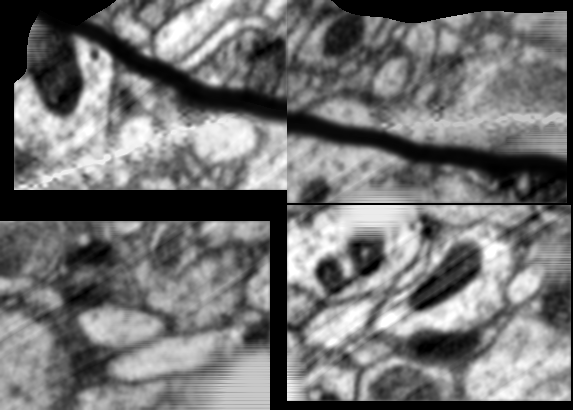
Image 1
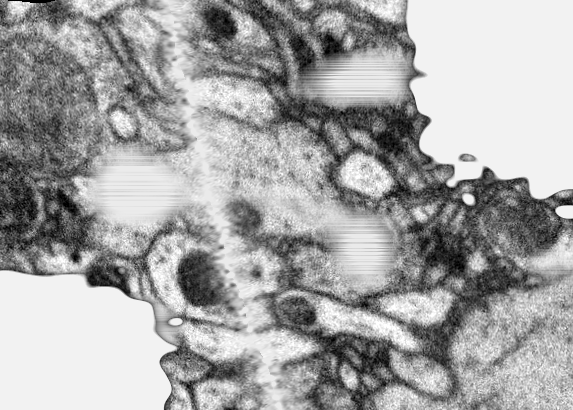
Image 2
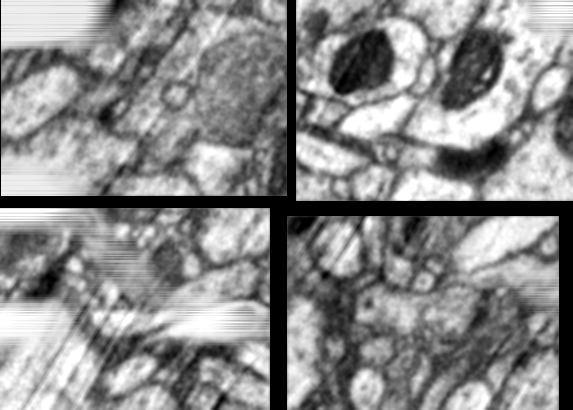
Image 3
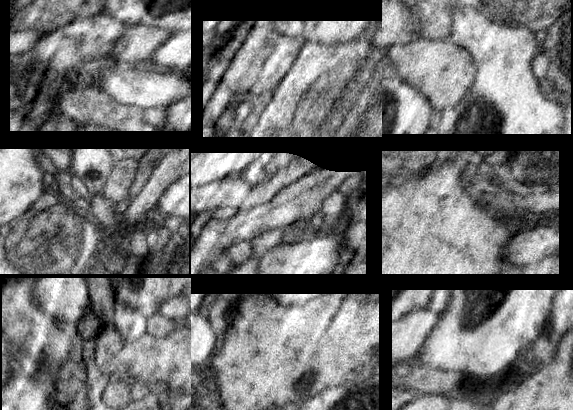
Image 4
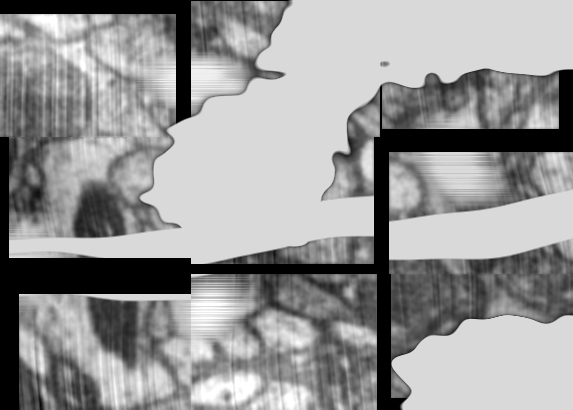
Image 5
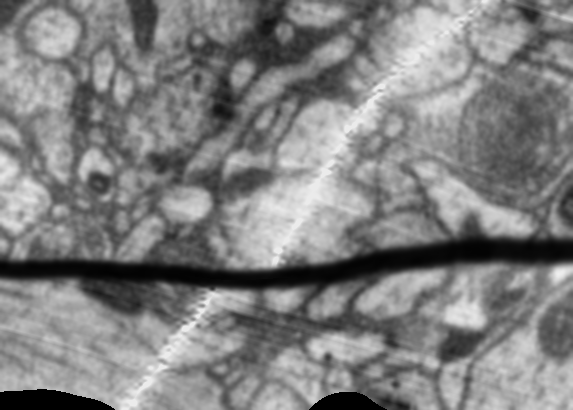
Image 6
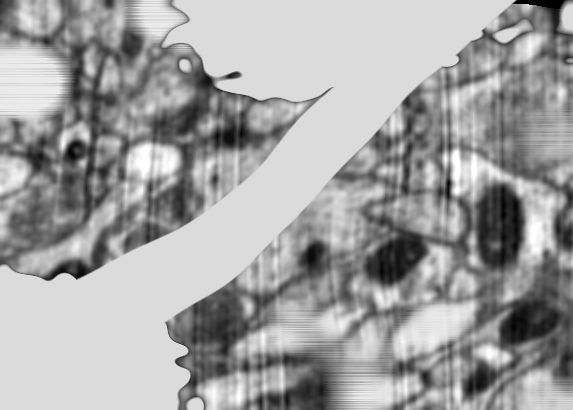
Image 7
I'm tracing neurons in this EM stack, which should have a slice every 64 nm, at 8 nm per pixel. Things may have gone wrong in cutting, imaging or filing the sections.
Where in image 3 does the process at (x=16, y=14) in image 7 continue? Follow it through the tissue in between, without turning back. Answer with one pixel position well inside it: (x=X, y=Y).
(x=337, y=249)

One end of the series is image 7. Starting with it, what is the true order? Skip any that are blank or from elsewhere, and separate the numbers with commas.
7, 6, 5, 4, 3, 2, 1

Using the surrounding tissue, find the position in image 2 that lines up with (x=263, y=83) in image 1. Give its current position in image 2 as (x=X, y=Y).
(x=317, y=58)

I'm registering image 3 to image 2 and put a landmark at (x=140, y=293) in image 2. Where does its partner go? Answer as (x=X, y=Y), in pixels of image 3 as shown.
(x=434, y=78)

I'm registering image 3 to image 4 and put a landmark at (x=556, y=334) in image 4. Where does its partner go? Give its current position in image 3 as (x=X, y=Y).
(x=542, y=111)

